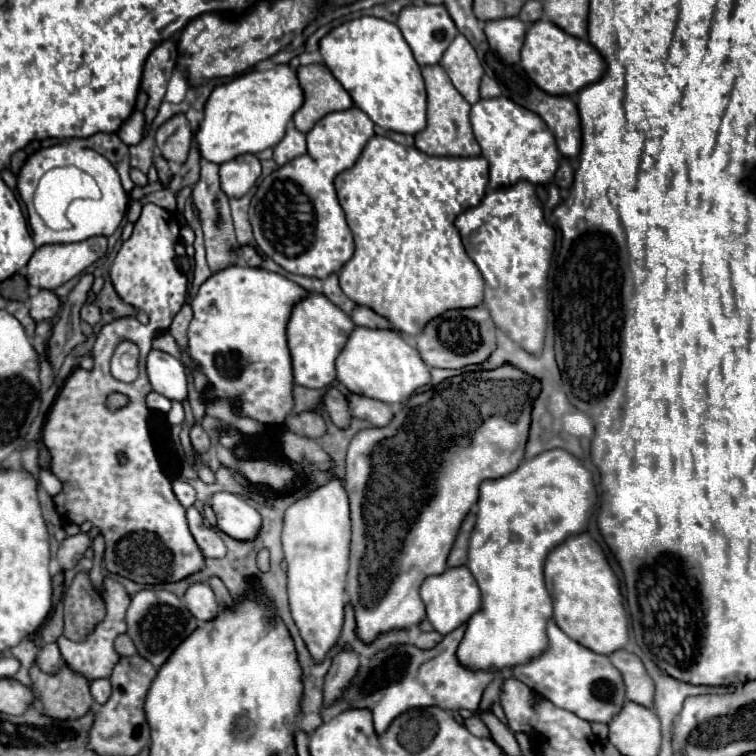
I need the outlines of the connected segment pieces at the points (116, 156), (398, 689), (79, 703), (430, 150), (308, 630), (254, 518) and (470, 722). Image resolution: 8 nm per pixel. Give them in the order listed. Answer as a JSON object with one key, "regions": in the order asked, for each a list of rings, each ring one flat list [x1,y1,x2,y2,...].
{"regions":[[[93,134,89,138,69,138,67,140,69,146,81,146,81,148,93,148,95,152,101,152,101,156,105,156,119,172,121,176,121,184,127,190,127,194,131,194,131,190,135,188,133,180,129,178,129,148,119,140,117,134]],[[465,626,449,632,435,648,419,650,415,646,393,646,385,652,377,652,367,666,361,666,351,686,343,692,335,704,335,712,349,708,369,708,373,712,373,724,377,734,385,732,395,716,409,708,439,706,443,710,477,710,483,690,495,678,493,670,471,670,457,660,457,646,463,640]],[[37,662,31,670,31,690,41,702,41,712,55,720,75,720,85,716,93,706,93,696,89,692,91,682,73,672,69,666,61,666,55,674,43,672]],[[439,64,423,66,421,72,427,88,427,126,415,134,415,146,431,156,479,156,481,148,469,124,469,102,455,90,447,72]],[[331,478,327,484,307,492,285,510,283,552,287,562,287,588,293,620,315,662,321,662,335,646,343,626,345,582,349,568,351,518,349,498,343,480]],[[231,492,211,496,211,508,217,516,217,528,237,540,251,540,261,528,261,516,245,500]],[[471,716,471,718,465,718,463,720,463,724,465,724,465,728,471,732,471,734,475,734,475,736,479,736,479,738,489,738,491,734,489,734,489,730,487,730,487,726,481,722,481,718,479,716]]]}

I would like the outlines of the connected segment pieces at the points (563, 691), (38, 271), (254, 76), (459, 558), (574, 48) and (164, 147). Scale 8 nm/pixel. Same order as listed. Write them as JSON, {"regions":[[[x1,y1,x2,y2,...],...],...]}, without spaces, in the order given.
{"regions":[[[553,620,547,622,549,648,527,664,511,668,513,676,525,682,531,690,551,700,555,706,577,714,587,722,609,722,625,704,625,686,619,670,609,662,607,656,597,654,575,640,571,640]],[[95,236,95,238,89,238,85,242,77,242,77,244,49,244,49,246,41,246,31,256,31,260,27,264,25,278,27,278,29,286,33,286,37,290,55,290,61,284,69,282,73,276,81,274,95,260,99,260,105,254,105,250,107,250,107,238,103,238,103,236]],[[289,64,273,66,271,70,253,70,237,76,227,84,213,88,205,102,205,118,195,134,197,150,201,158,223,164,239,154,257,154,265,148,273,148,285,134,287,122,303,104,303,90,297,82,297,74]],[[469,512,461,524,461,530,457,534,453,550,449,554,449,560,447,560,449,566,465,566,467,564,467,546,469,546,469,536,471,536,473,526,475,526,475,512]],[[537,20,527,28,521,48,521,66,541,90,553,96,577,94,587,84,597,82,605,72,605,60,589,42,569,36,549,20]],[[177,114,169,118,159,130,157,130,157,148,163,154,165,160,173,160,183,164,187,160,189,148,191,148,191,124,185,118,185,114]]]}

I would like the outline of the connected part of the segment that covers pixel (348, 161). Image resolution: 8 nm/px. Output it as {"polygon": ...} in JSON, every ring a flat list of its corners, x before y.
{"polygon":[[357,106,331,112,307,132,307,154,311,158,287,162,259,184,249,216,255,242,267,258,291,274,327,278,353,256,353,236,339,206,333,178,355,164,373,134,373,120]]}

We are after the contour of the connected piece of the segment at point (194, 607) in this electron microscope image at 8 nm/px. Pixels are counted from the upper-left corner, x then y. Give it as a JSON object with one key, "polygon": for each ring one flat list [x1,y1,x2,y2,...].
{"polygon":[[191,584,183,596,185,600,185,606,189,608,189,612,193,612,193,616,199,620,199,622,205,622,205,620,211,620,217,616,219,612,219,604,217,604,217,598,213,594,213,590,207,586,207,584]]}

